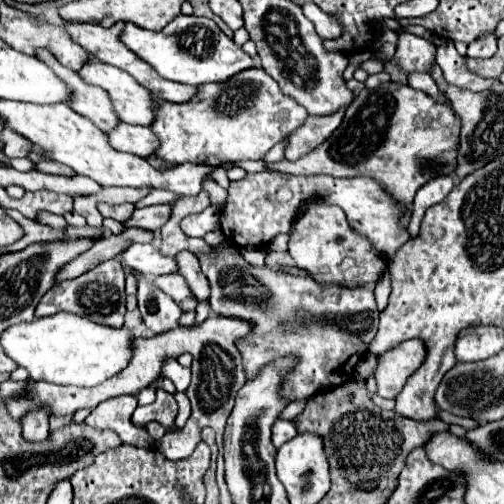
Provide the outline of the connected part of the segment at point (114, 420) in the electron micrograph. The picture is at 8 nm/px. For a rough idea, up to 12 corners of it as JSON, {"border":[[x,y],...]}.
{"border":[[135,396],[101,402],[85,418],[89,426],[111,428],[123,444],[151,446],[147,430],[131,424]]}

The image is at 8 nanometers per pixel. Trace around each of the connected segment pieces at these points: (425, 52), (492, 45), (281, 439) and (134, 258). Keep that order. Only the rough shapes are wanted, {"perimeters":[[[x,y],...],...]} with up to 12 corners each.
{"perimeters":[[[397,30],[397,52],[385,64],[395,82],[409,72],[427,72],[435,46],[411,32]],[[495,34],[469,44],[469,58],[491,58],[497,52]],[[277,420],[273,424],[271,442],[275,448],[291,440],[293,420]],[[157,240],[131,244],[125,268],[151,276],[179,272],[175,256],[161,254]]]}

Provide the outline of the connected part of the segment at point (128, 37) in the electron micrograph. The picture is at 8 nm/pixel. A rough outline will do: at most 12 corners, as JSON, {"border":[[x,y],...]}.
{"border":[[209,18],[121,38],[163,78],[227,82],[257,66]]}

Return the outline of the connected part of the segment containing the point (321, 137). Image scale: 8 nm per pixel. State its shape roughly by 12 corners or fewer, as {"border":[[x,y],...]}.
{"border":[[337,114],[307,116],[287,136],[285,158],[317,148],[341,124]]}

